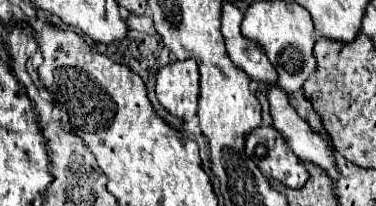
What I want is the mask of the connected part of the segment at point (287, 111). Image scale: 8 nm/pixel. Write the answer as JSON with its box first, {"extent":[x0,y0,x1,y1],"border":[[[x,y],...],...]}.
{"extent":[266,84,336,170],"border":[[[268,84],[266,96],[268,96],[268,102],[270,102],[272,126],[280,134],[284,134],[292,152],[304,162],[318,164],[324,170],[334,170],[336,164],[334,164],[332,150],[330,150],[332,144],[328,140],[324,140],[322,136],[318,136],[316,132],[312,132],[308,122],[304,122],[296,114],[294,106],[288,100],[288,94],[274,84]]]}

